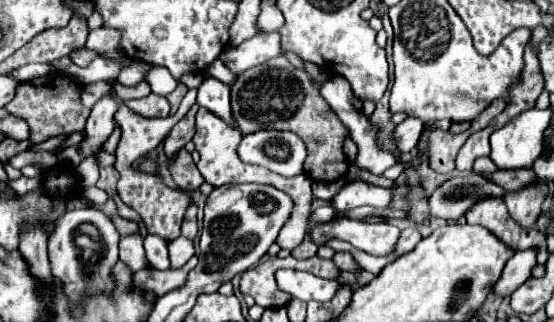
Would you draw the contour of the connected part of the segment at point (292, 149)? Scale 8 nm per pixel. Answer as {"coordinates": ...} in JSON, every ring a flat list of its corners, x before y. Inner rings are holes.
{"coordinates":[[259,130,247,134,237,146,237,154,243,162,263,166,285,178,303,174,305,148,303,140,293,132]]}

